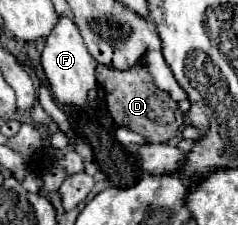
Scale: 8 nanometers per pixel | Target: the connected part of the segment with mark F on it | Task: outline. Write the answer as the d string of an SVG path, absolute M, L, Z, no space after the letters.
M61 17L57 27L45 39L45 49L43 49L43 55L41 55L41 63L43 63L43 71L49 79L49 85L51 85L51 93L53 93L53 97L59 105L85 107L89 103L87 95L97 85L95 69L97 69L99 63L87 51L85 43L81 39L81 33L79 33L77 25L71 19Z

